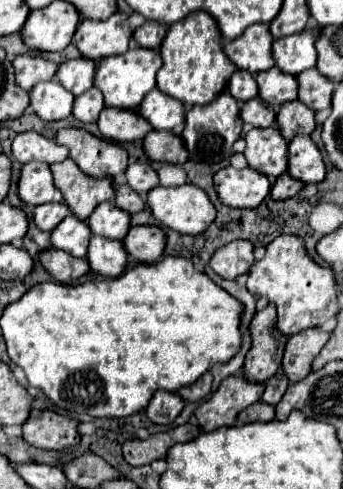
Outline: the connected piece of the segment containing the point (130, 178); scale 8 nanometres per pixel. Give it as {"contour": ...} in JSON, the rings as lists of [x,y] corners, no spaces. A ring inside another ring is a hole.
{"contour":[[[133,163],[127,167],[125,175],[127,175],[127,185],[139,195],[145,195],[147,191],[159,185],[159,177],[149,163]]]}

